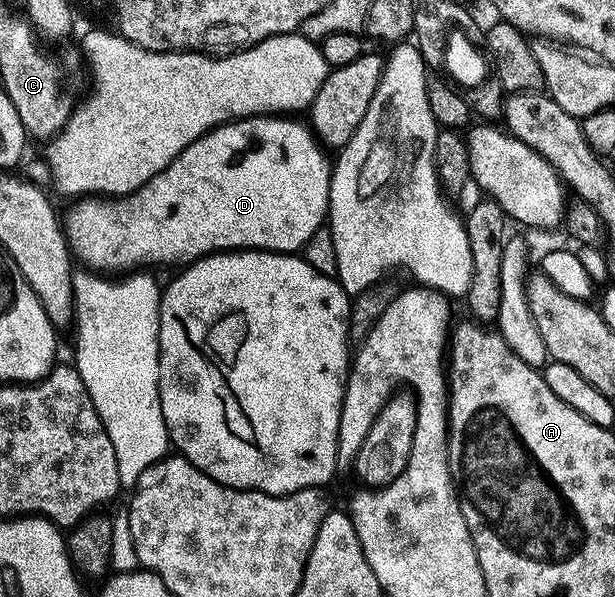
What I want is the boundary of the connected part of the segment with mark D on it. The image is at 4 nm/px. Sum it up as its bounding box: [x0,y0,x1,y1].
[65,115,332,273]

